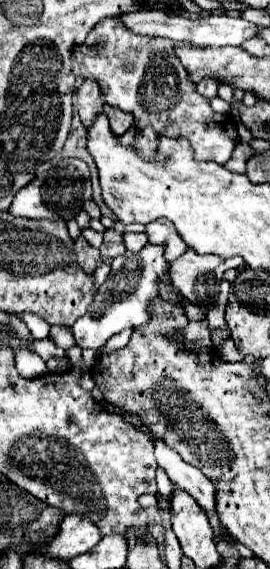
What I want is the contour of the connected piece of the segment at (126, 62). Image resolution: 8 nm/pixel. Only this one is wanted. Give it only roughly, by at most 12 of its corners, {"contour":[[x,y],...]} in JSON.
{"contour":[[99,20],[73,48],[81,76],[135,116],[133,148],[187,138],[225,164],[239,144],[171,40]]}

